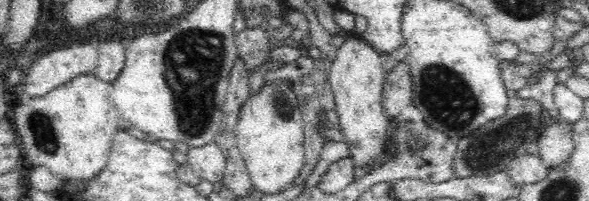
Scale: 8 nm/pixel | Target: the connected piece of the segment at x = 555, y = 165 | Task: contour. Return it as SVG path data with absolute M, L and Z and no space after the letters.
M563 121L550 122L538 139L539 155L548 169L559 170L565 166L573 147L573 125Z

